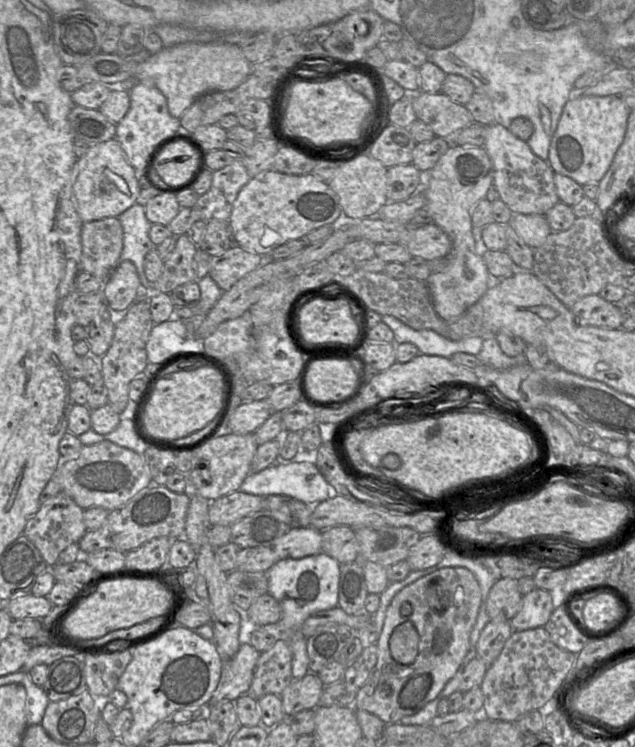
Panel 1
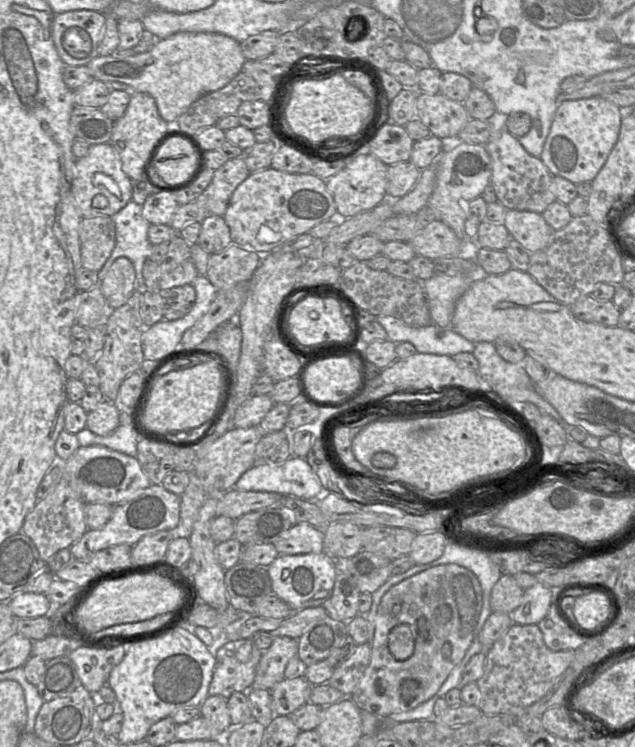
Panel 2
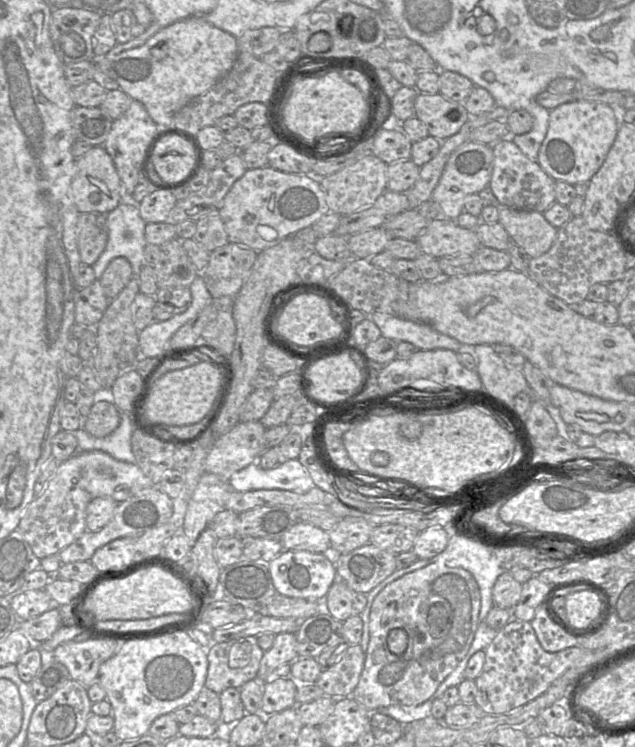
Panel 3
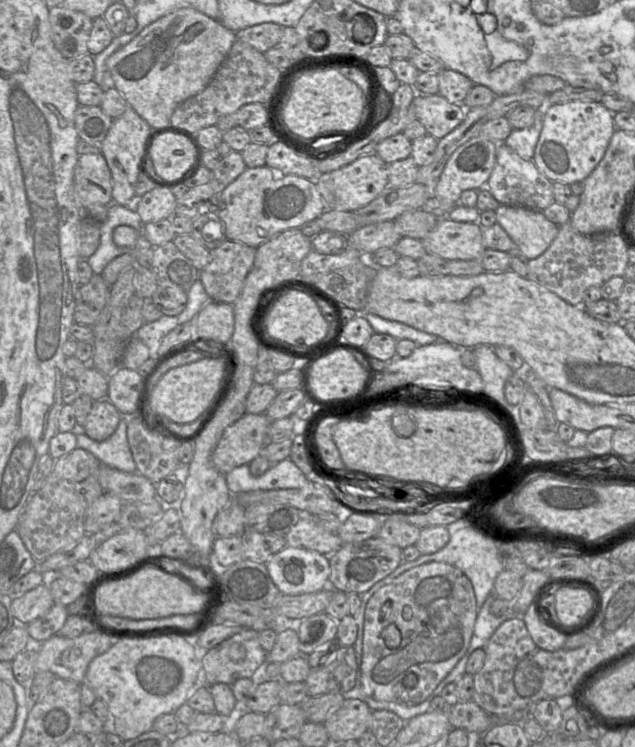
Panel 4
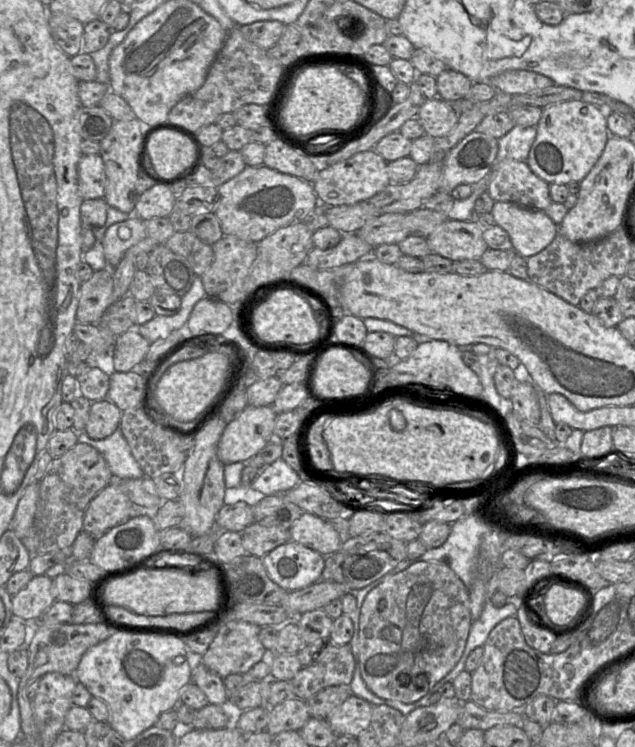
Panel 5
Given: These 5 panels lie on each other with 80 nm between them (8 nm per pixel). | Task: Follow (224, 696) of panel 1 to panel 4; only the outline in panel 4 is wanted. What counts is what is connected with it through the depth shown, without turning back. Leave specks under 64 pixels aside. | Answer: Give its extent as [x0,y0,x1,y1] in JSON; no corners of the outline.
[202,628,266,685]

